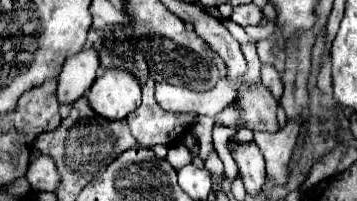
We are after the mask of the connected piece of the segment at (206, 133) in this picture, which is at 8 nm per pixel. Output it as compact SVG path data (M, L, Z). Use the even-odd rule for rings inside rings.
M198 116L196 120L194 120L194 124L192 124L192 130L194 130L194 134L196 134L196 138L200 140L200 156L202 158L206 158L206 154L214 148L212 146L212 122L214 122L214 118L208 118L208 116Z

